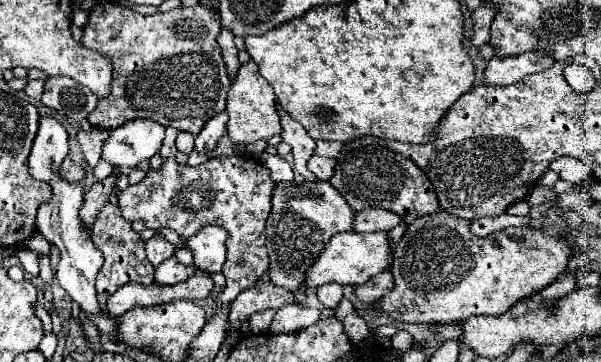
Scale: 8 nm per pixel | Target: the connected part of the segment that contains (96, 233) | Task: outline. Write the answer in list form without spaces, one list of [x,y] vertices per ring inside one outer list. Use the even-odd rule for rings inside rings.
[[[107,204],[93,228],[91,228],[91,240],[95,244],[95,248],[99,248],[103,252],[103,266],[97,274],[97,280],[95,280],[95,288],[97,288],[97,294],[103,294],[103,296],[111,296],[121,284],[127,284],[129,280],[133,282],[143,282],[143,284],[151,284],[153,282],[153,274],[155,274],[155,268],[153,264],[147,260],[145,256],[145,250],[143,250],[143,240],[137,232],[133,232],[131,228],[131,222],[125,220],[121,216],[121,210],[119,206],[113,206],[113,204]]]

